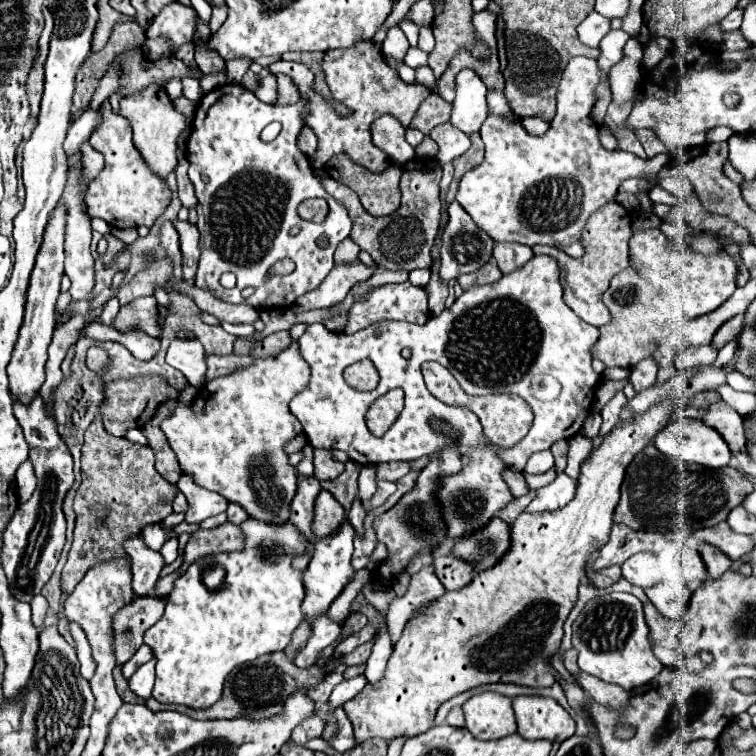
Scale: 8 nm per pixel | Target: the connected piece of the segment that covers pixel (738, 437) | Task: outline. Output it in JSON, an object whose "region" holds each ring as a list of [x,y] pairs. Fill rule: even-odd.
{"region":[[[724,401],[706,405],[706,415],[702,415],[700,421],[704,421],[708,427],[714,427],[724,437],[734,457],[748,459],[742,417],[730,405],[726,405]]]}

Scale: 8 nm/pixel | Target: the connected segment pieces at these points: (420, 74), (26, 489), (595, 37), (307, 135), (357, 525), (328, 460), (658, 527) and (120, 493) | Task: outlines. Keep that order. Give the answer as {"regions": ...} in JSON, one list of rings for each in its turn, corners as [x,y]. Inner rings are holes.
{"regions":[[[[420,67],[420,69],[416,69],[416,79],[418,79],[420,85],[428,87],[430,93],[436,93],[436,77],[434,77],[434,73],[432,73],[430,67]]],[[[26,459],[20,465],[20,469],[16,471],[16,493],[18,493],[20,503],[28,501],[28,497],[32,497],[34,489],[36,489],[36,475],[32,473],[32,463]]],[[[592,11],[578,27],[578,37],[588,47],[598,47],[602,37],[610,31],[610,19],[602,17],[600,13]]],[[[304,127],[304,131],[302,131],[300,137],[298,137],[298,147],[300,147],[308,157],[312,157],[314,151],[316,151],[316,143],[318,143],[318,139],[316,139],[316,135],[312,133],[312,129]]],[[[356,499],[354,505],[352,505],[352,509],[350,509],[348,515],[346,515],[348,523],[350,523],[350,525],[354,527],[354,531],[356,531],[356,537],[364,537],[364,517],[366,517],[366,509],[364,509],[364,505],[360,503],[360,499]]],[[[314,449],[314,477],[318,481],[336,479],[344,471],[344,463],[336,461],[332,457],[332,451],[328,449]]],[[[648,445],[632,459],[626,469],[626,477],[620,489],[622,497],[614,513],[614,523],[660,533],[674,531],[678,527],[696,531],[726,521],[728,513],[734,507],[742,505],[744,497],[752,491],[752,483],[742,477],[732,465],[708,469],[662,455],[654,445]]],[[[100,415],[94,423],[86,429],[84,445],[82,445],[82,483],[74,497],[74,513],[76,513],[76,527],[74,527],[74,543],[68,553],[66,567],[62,571],[62,589],[72,593],[72,589],[82,581],[84,571],[100,561],[110,561],[112,557],[128,557],[124,551],[124,541],[128,537],[140,535],[146,525],[160,523],[172,513],[172,501],[176,497],[176,487],[170,485],[158,471],[154,469],[155,454],[150,447],[130,443],[128,439],[112,437],[104,431]]]]}

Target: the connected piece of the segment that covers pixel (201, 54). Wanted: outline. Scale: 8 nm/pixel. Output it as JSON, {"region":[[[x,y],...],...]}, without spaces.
{"region":[[[198,43],[196,45],[196,63],[198,63],[198,67],[200,67],[200,71],[204,75],[224,69],[224,59],[214,51],[208,51],[206,43]]]}

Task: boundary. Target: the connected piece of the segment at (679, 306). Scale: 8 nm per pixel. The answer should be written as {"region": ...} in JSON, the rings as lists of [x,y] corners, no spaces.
{"region":[[[660,229],[634,231],[634,237],[630,239],[630,265],[642,277],[632,267],[626,267],[614,275],[608,291],[604,293],[604,303],[612,313],[612,323],[600,327],[600,339],[594,347],[594,357],[602,359],[606,367],[632,369],[636,363],[650,357],[662,341],[674,333],[680,333],[683,320],[690,321],[718,309],[734,293],[736,263],[726,251],[722,251],[718,239],[710,237],[708,233],[700,233],[672,239],[674,247],[668,243],[670,239],[666,239]]]}

